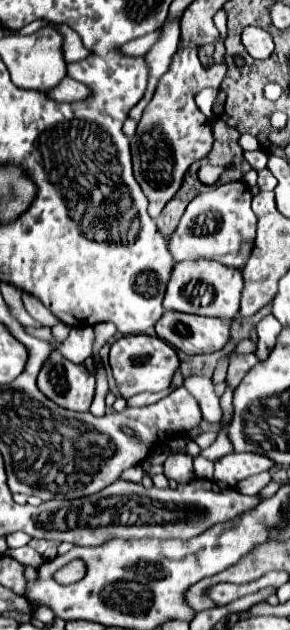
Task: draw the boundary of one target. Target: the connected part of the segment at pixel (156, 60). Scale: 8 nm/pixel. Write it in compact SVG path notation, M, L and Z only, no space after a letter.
M176 20L176 22L170 22L164 28L164 34L162 34L160 42L146 54L146 62L150 66L150 82L148 82L148 88L146 88L144 98L130 110L130 118L140 120L142 110L150 102L160 76L170 68L170 62L172 62L172 58L174 58L174 54L178 50L178 40L180 40L180 22Z

